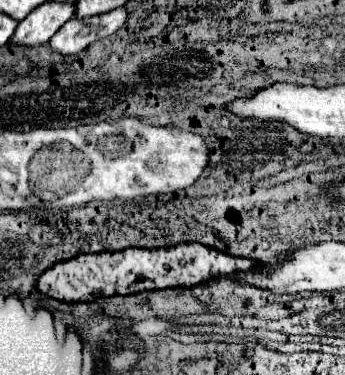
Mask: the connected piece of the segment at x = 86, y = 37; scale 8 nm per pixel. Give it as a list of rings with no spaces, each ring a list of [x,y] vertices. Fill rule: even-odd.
[[[116,8],[90,18],[72,18],[52,36],[50,46],[60,54],[76,54],[88,48],[92,42],[116,34],[126,24],[126,18],[126,8]]]

